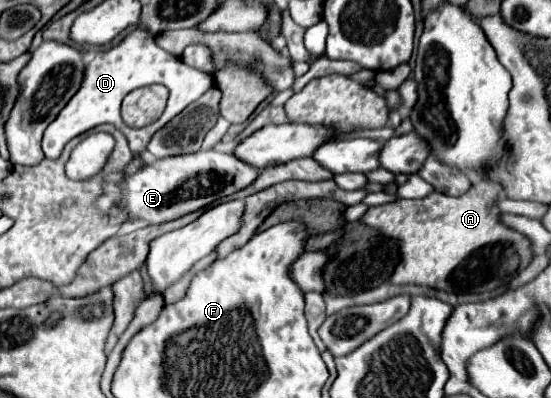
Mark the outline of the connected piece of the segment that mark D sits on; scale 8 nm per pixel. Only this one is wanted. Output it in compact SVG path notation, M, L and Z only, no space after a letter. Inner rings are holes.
M137 25L137 29L127 33L127 37L119 45L115 45L107 51L99 51L95 55L95 59L87 65L81 89L71 97L71 101L63 107L63 111L57 115L57 119L45 129L43 153L47 159L59 157L63 147L73 137L77 137L77 135L81 135L81 133L85 133L85 131L89 131L101 123L113 123L121 133L127 135L131 151L143 153L147 149L151 135L157 129L167 125L177 113L181 113L189 103L197 101L211 87L213 87L213 79L209 75L185 65L179 57L161 49L155 43L155 35L151 35L151 31L147 31L147 29L143 29L143 25ZM153 83L163 83L169 89L169 101L167 101L167 109L165 109L163 117L157 119L155 123L147 125L147 127L141 127L141 129L127 127L119 115L123 97L137 87L153 85Z

